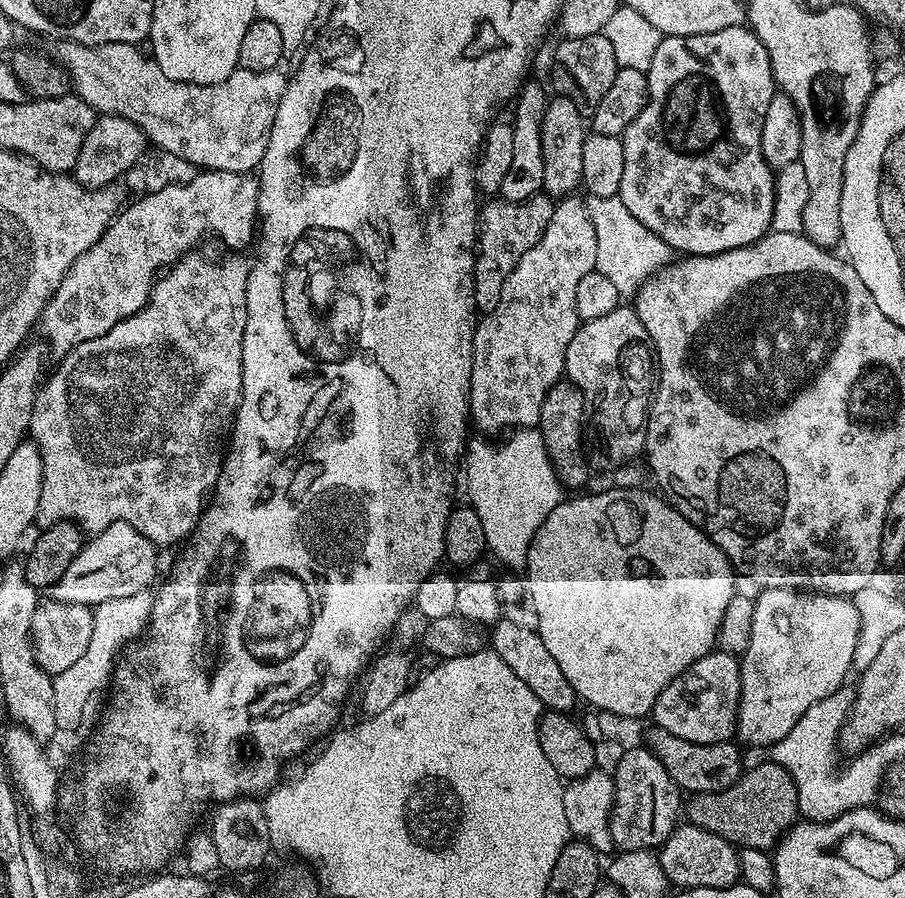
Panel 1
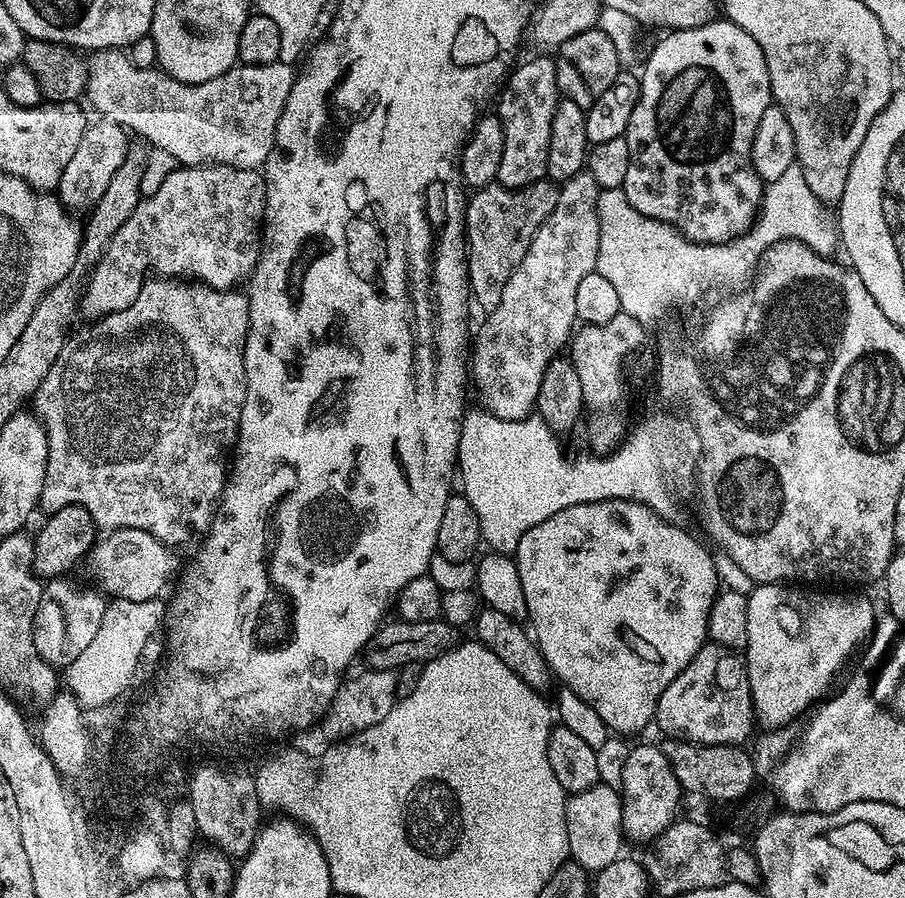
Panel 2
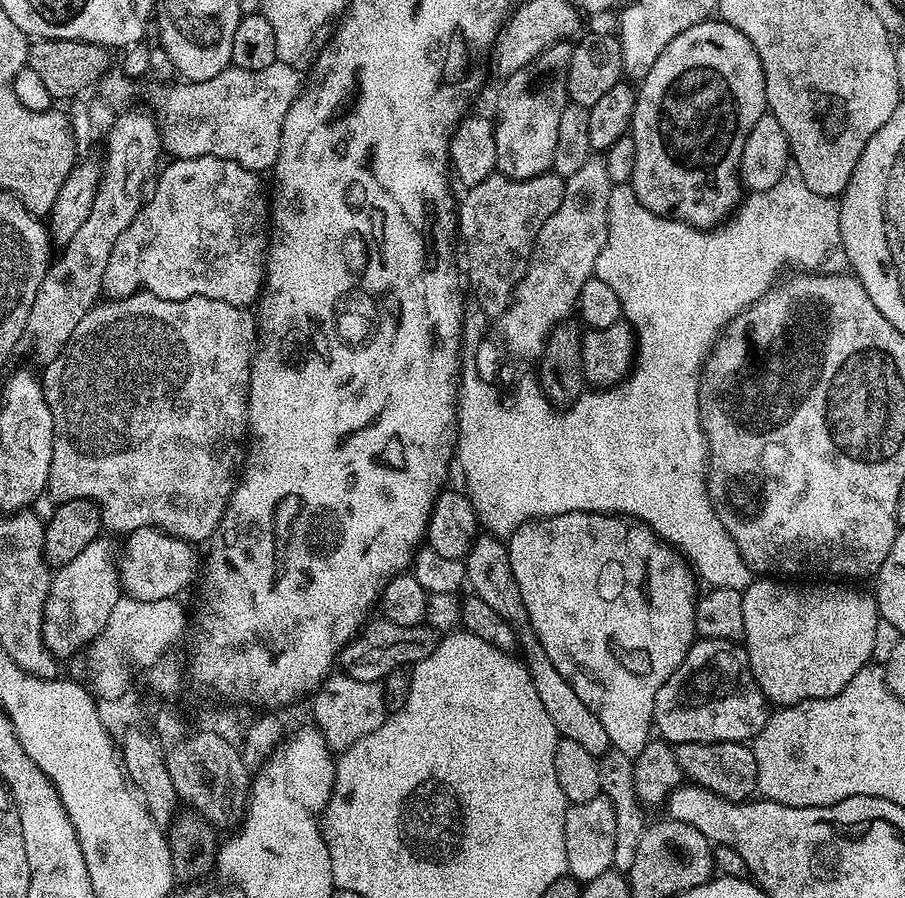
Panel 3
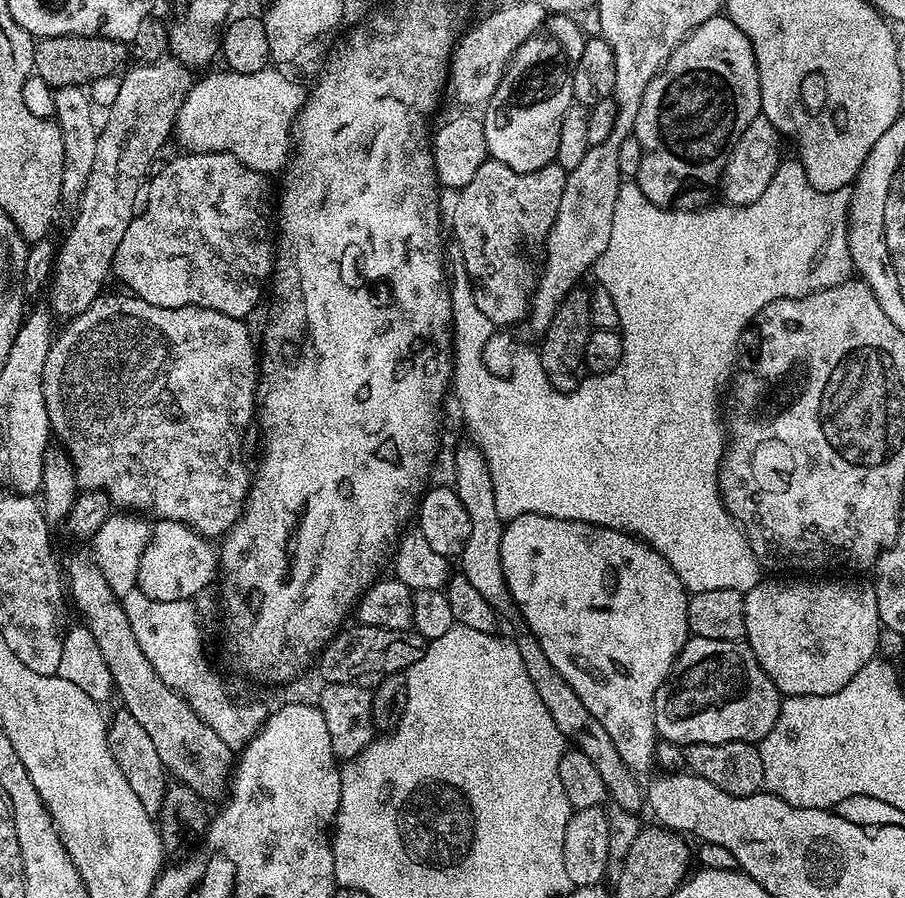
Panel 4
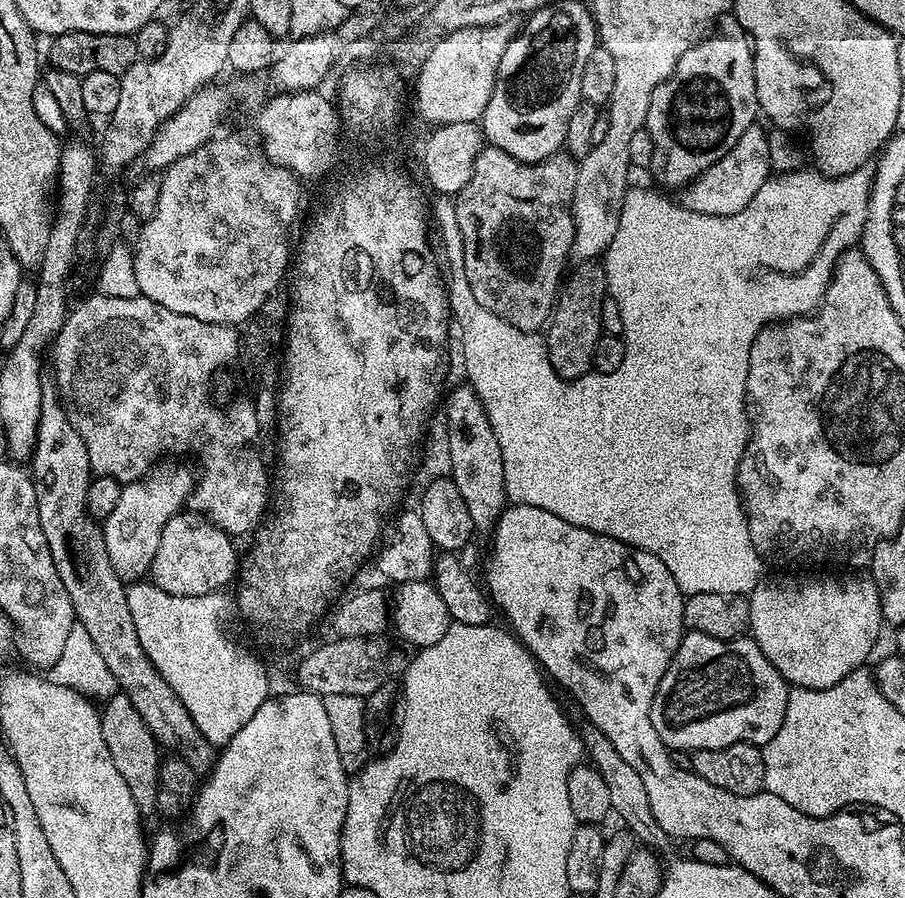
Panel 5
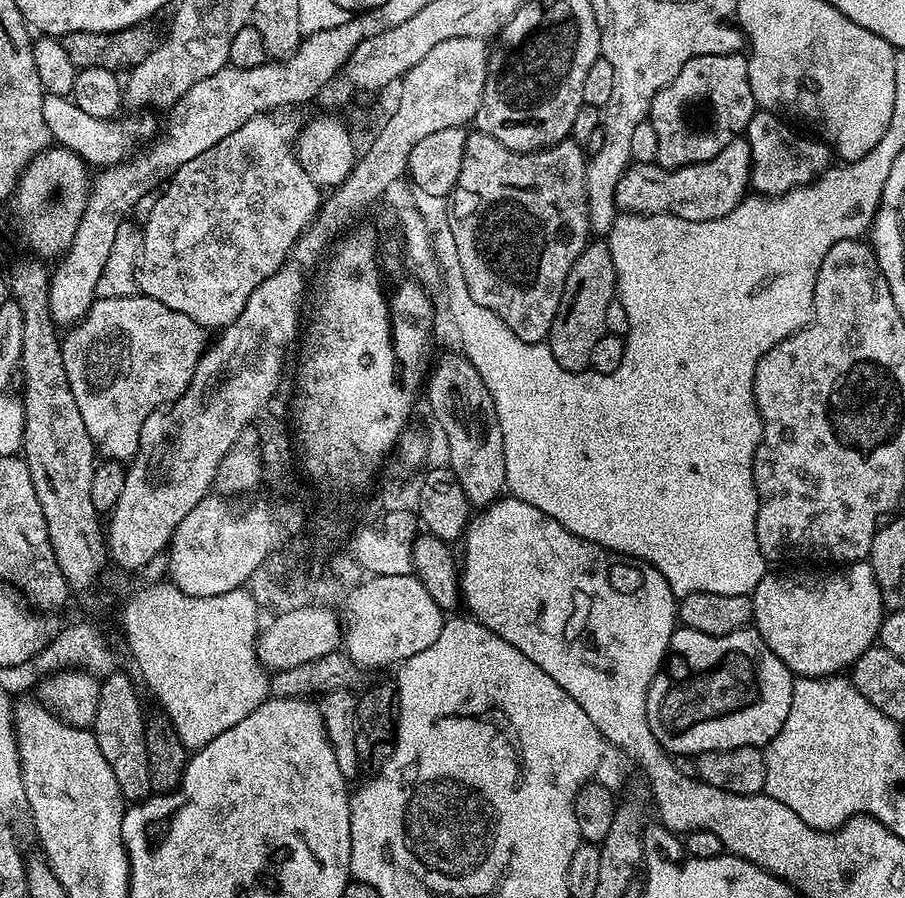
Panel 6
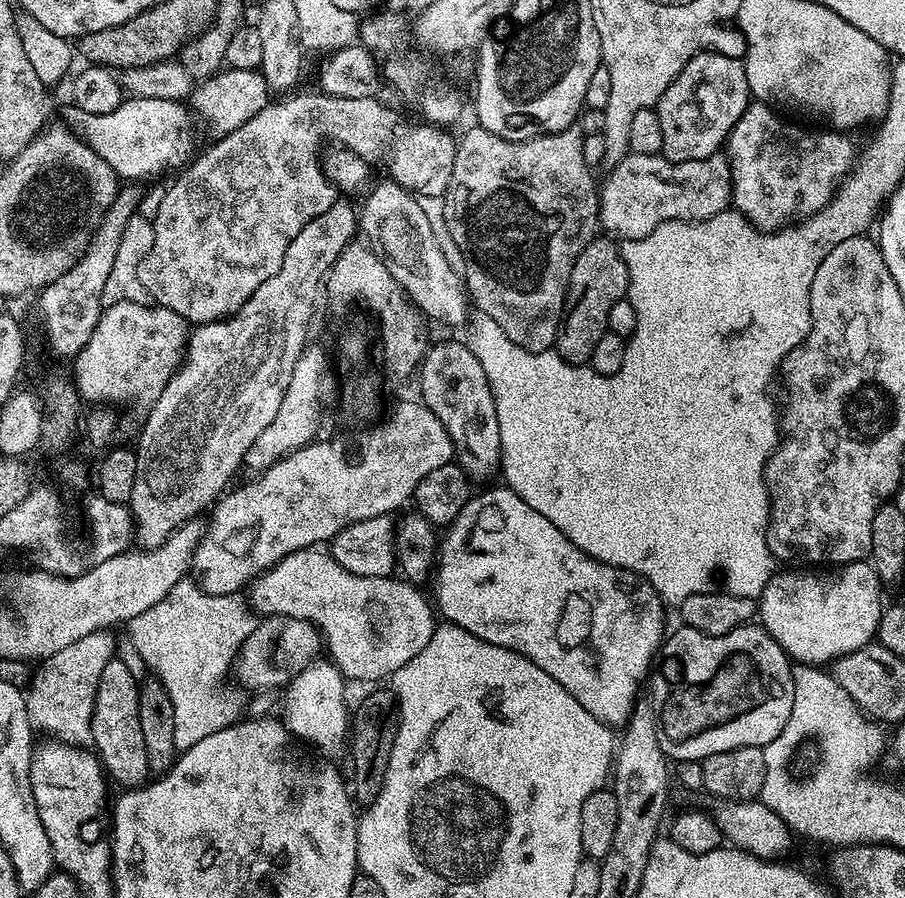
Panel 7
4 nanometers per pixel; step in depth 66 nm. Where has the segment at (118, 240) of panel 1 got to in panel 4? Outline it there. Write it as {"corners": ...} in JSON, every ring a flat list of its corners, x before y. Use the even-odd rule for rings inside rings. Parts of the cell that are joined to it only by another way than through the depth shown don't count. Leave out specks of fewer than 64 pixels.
{"corners":[[184,152,179,154,172,161,169,162,165,168,157,167,155,169,154,175,147,181,146,184,146,196,148,192,148,201,143,201,142,207,137,211,136,215,132,217,130,226,126,226,126,234,122,234,122,242,118,242,118,250,114,254,114,262,112,263,112,272,114,273,115,279,116,276,125,284,127,291,133,296,139,296,140,299,150,302,154,306,162,306,163,308,181,308,182,306,198,306,199,308,209,308,210,310,218,310,222,314,230,314,230,318,238,318,239,320,244,320,248,318,248,315,256,308,256,303,260,300,260,295,265,295,266,292,266,281,272,275,272,261,274,259,274,240,270,235,268,237,268,232,264,227,268,224,268,192,264,189,264,180,265,177,261,173,250,170,244,163,241,162,238,158,231,156,228,152]]}

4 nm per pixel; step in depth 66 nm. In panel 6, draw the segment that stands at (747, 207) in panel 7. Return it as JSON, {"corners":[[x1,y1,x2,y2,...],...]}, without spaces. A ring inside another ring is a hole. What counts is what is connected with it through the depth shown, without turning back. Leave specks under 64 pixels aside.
{"corners":[[757,110,750,118,746,129,746,139,752,155,750,184,759,195,780,196,792,188,803,188,828,171,833,163,833,149,823,140,811,135,795,136,787,126,789,127,774,112]]}

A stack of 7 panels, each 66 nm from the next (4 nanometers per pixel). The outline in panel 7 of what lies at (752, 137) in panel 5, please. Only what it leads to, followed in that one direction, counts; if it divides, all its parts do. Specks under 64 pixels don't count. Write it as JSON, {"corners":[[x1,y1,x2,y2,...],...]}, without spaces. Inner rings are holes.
{"corners":[[629,152,619,162,611,165,607,171,608,177,602,180,598,188,600,193,599,227,616,238,637,240,653,232,660,224,671,220,714,218,714,214,729,211,732,203,732,171,728,165,727,155,724,154,707,156,690,162,670,162,662,154,651,156]]}

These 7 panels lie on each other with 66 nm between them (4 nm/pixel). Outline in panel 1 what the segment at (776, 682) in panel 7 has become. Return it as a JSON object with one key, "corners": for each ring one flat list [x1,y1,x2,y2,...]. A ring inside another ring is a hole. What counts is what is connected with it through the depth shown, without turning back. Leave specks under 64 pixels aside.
{"corners":[[713,650,691,664,670,686,658,694,650,716,655,727,670,730,686,742,717,744,736,736,736,715,740,705,740,661,733,653]]}

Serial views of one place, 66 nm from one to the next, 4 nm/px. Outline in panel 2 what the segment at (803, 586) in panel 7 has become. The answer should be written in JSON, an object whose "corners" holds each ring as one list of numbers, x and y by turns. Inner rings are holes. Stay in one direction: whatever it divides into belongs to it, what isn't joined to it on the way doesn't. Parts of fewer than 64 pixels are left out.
{"corners":[[787,583,756,584,753,589,747,593,748,645,742,655,748,665,756,724,771,730,803,717,833,691,832,683,844,663,871,634,876,612,866,597,847,596,844,590,816,592,820,590,805,590]]}

